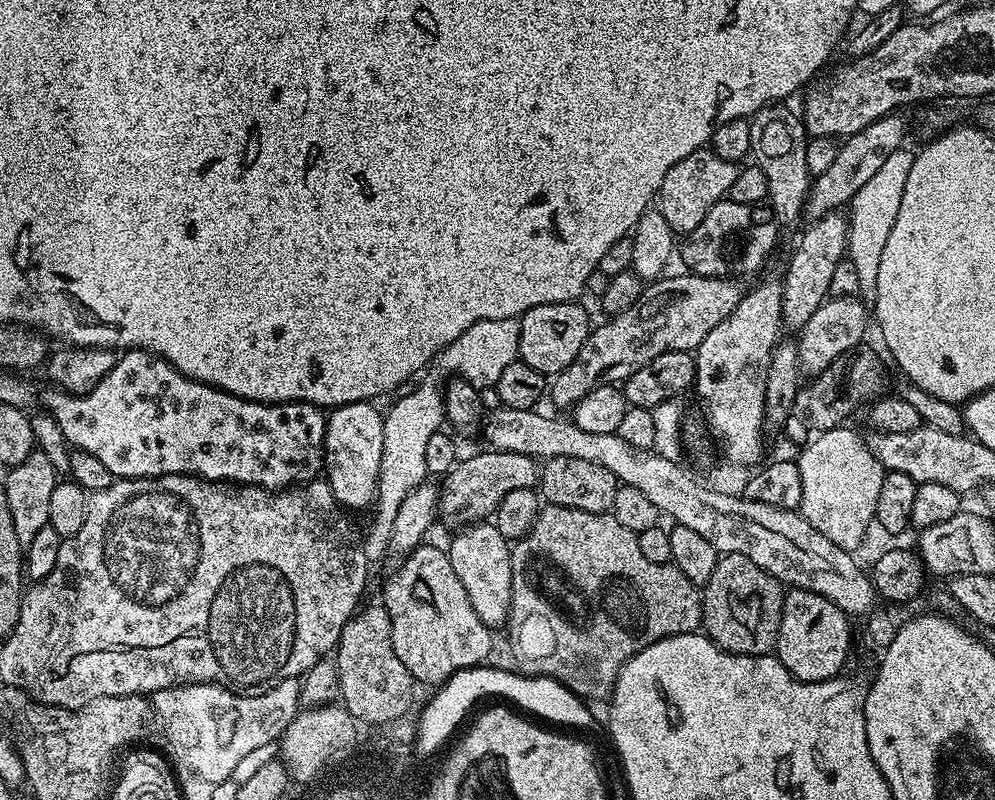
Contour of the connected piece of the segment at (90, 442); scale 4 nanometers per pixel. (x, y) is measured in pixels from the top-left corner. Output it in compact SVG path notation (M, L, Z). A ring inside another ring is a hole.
M134 348L125 351L117 359L116 364L105 376L99 380L89 392L66 392L63 390L51 390L44 396L43 406L46 412L51 415L58 426L61 427L69 445L73 449L94 454L94 458L100 459L110 470L113 477L125 480L146 480L154 476L198 476L202 480L213 482L231 482L236 486L251 486L254 488L267 488L269 490L287 490L293 486L308 483L309 480L317 479L324 468L324 435L328 418L325 409L317 404L307 404L292 400L289 404L259 404L257 400L247 400L241 396L235 396L215 388L209 384L203 384L192 380L189 376L182 375L171 362L163 360L154 352L146 352L143 348Z

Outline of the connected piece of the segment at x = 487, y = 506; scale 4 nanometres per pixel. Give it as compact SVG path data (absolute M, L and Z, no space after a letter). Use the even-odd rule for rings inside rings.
M483 450L477 456L468 456L459 461L439 485L440 502L438 512L455 526L469 522L480 522L495 513L498 502L510 494L510 490L536 488L538 484L538 464L533 457L513 452Z

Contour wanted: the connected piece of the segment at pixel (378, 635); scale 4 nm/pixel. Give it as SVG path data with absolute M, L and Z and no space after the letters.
M383 603L369 608L361 607L346 622L340 641L334 649L337 678L340 683L339 699L353 717L363 720L384 720L396 716L408 702L408 670L394 654L390 638L390 614Z

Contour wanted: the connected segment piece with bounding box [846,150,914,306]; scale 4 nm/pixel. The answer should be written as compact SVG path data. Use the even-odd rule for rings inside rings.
M901 150L890 154L890 158L886 158L886 163L862 185L862 190L854 194L850 205L852 216L847 217L846 258L854 262L860 287L858 296L868 306L876 303L878 265L882 262L882 246L886 246L890 238L890 229L894 226L894 218L898 218L898 210L902 206L902 190L906 190L906 178L910 178L910 166L914 166L914 155L911 151Z

